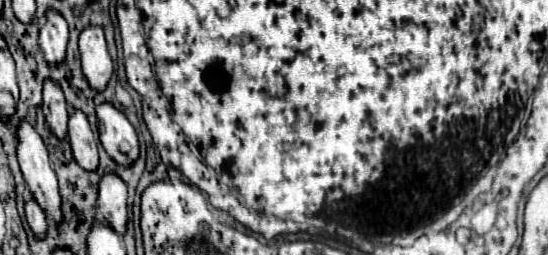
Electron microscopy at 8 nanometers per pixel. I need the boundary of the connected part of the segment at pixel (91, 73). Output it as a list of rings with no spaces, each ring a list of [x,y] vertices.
[[[89,25],[79,35],[79,51],[83,63],[83,75],[93,89],[101,91],[107,87],[107,81],[113,73],[113,63],[107,51],[103,27]]]

